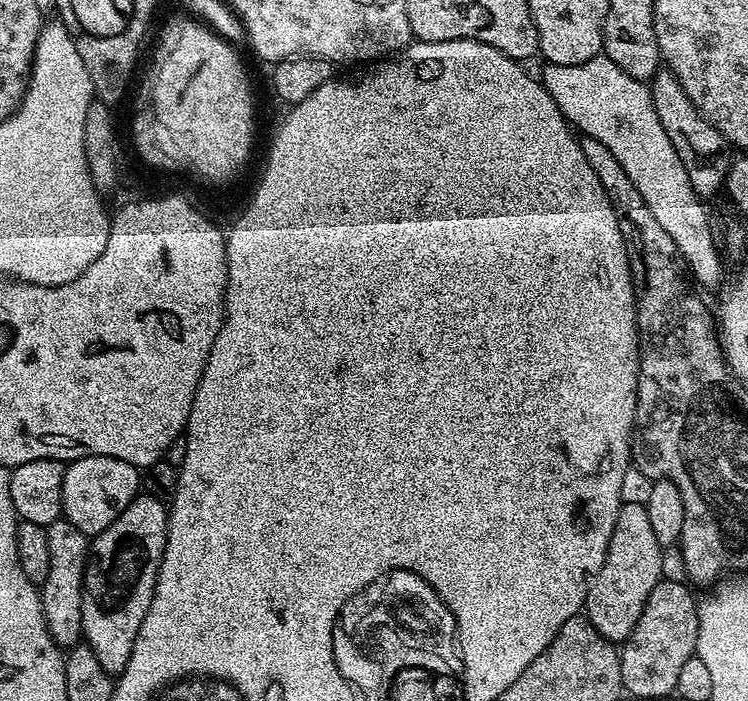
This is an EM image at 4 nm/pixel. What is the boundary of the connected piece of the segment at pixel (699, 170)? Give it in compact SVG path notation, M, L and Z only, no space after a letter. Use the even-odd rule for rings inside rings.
M658 71L651 79L650 87L654 110L658 110L658 122L662 122L662 130L666 130L674 150L678 150L678 158L682 158L682 166L686 166L686 174L690 174L690 186L694 186L701 198L709 198L716 191L719 193L730 163L729 153L724 153L724 135L699 112L690 98L686 98L686 90L682 90L682 82L678 82L673 72Z

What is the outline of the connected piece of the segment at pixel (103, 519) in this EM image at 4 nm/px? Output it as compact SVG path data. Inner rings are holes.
M83 456L71 461L64 469L62 478L62 516L69 520L82 534L89 538L95 538L99 532L106 530L130 502L141 495L140 488L141 469L135 468L130 462L122 462L122 458L110 458L109 456Z

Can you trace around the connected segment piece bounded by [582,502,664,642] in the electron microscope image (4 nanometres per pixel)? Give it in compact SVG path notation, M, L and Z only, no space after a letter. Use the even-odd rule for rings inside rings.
M621 503L614 530L610 534L610 542L606 550L606 558L598 570L598 574L588 585L588 593L584 599L583 615L608 640L623 642L638 626L638 618L642 618L642 606L646 606L646 598L650 598L650 590L658 586L664 576L662 562L664 552L658 538L654 538L654 529L650 526L650 514L646 514L643 503Z

